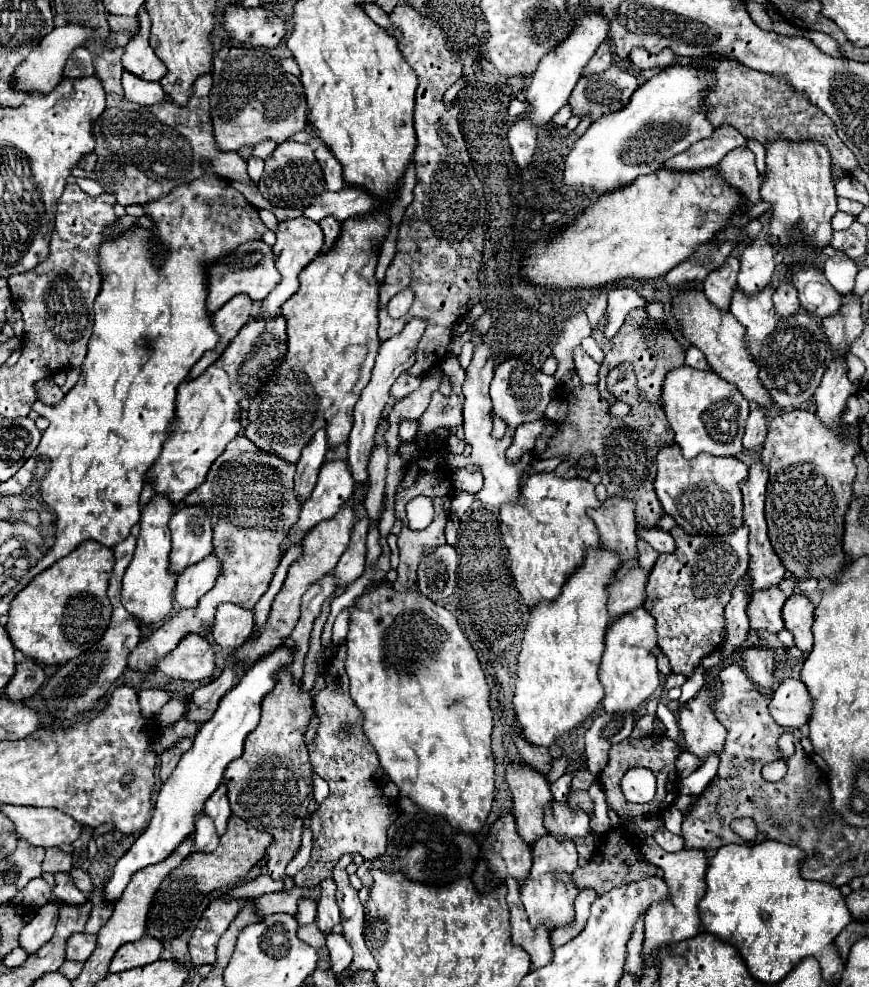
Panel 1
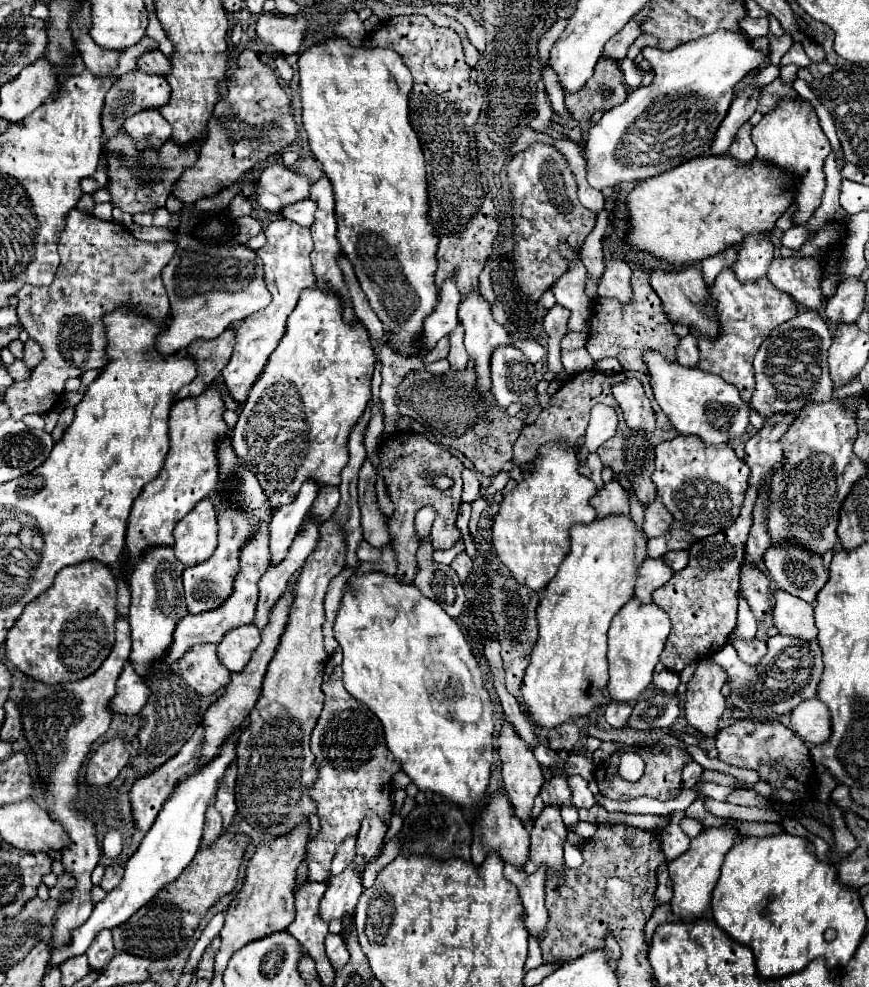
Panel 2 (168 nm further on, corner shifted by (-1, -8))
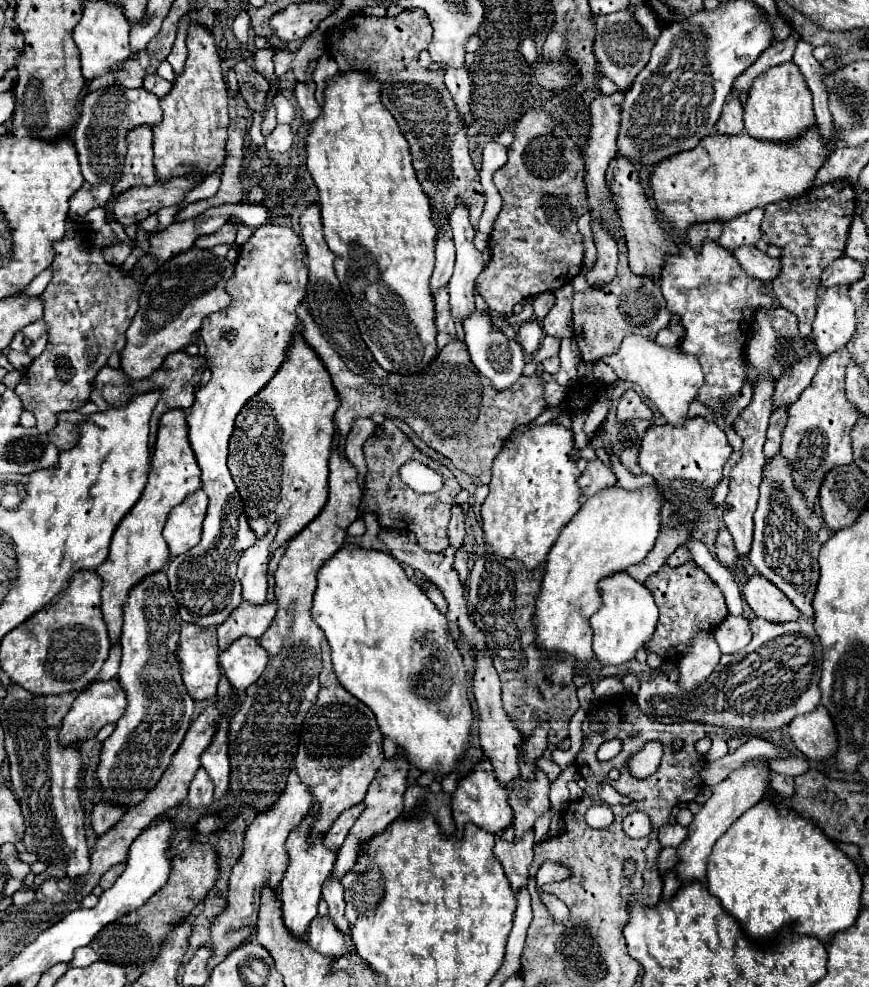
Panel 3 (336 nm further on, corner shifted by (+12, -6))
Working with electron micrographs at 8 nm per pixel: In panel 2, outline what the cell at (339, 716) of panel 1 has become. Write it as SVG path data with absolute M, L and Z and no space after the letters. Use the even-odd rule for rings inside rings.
M337 649L329 661L325 663L325 681L323 681L323 693L325 693L325 707L319 715L319 721L313 729L311 735L311 751L317 757L317 779L309 787L311 799L317 803L317 815L321 821L319 833L309 841L307 845L307 865L309 865L309 881L327 881L329 877L329 867L333 853L337 845L349 835L357 833L361 827L361 819L369 813L375 811L379 813L385 821L391 817L391 777L401 769L399 761L393 757L393 753L385 745L385 735L383 735L383 725L381 721L371 713L371 709L363 703L359 703L347 689L343 687L341 679L341 649Z

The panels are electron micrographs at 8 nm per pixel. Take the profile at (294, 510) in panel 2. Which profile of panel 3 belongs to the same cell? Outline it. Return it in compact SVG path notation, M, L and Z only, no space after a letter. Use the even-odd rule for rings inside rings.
M272 523L264 537L258 537L244 555L238 559L238 577L242 583L242 597L250 603L264 603L266 601L266 571L270 561L270 545L278 531L278 523Z

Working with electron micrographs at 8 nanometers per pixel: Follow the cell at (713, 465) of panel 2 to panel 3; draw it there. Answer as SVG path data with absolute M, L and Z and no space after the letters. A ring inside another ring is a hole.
M694 417L682 427L650 427L642 439L638 463L644 473L656 479L662 493L666 493L666 499L688 523L704 523L716 513L712 497L716 485L722 481L722 467L730 459L730 453L732 447L728 445L724 431L716 423Z

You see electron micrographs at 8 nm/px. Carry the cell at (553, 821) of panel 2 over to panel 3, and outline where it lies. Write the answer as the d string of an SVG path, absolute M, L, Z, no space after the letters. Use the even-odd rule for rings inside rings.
M536 769L536 781L526 783L516 779L508 789L508 803L514 811L514 829L516 831L530 831L536 819L550 809L548 801L550 781L544 771Z

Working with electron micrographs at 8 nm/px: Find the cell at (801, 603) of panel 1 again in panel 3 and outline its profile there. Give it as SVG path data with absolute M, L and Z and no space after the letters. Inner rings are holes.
M752 575L746 581L744 599L756 617L768 619L770 623L788 623L800 617L800 611L792 607L788 597L762 575Z

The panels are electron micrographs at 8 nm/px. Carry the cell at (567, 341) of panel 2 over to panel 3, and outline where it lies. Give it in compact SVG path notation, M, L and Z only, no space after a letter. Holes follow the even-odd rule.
M566 283L564 287L554 291L556 305L550 309L550 313L542 321L542 329L546 335L558 337L558 339L572 339L572 297L574 287Z

